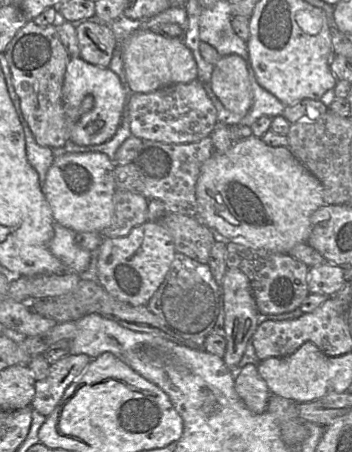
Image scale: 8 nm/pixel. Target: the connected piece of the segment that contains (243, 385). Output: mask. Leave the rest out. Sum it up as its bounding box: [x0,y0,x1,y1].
[235,364,272,414]

